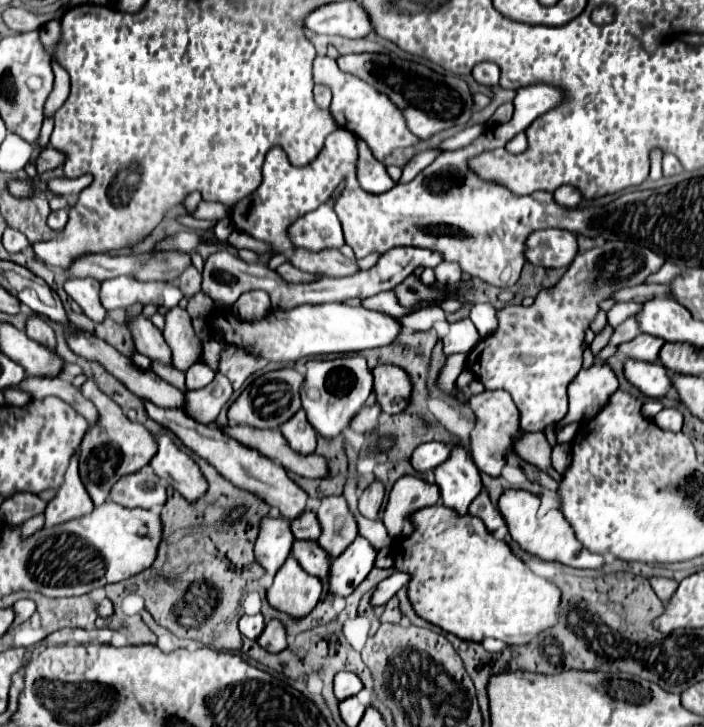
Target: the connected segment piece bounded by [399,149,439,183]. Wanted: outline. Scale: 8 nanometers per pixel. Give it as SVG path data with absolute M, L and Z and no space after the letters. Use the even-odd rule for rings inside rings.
M435 149L417 153L417 155L407 163L407 167L403 169L403 175L401 175L399 183L409 183L409 181L413 181L429 163L433 163L433 159L435 159L437 155L439 155L439 151L435 151Z

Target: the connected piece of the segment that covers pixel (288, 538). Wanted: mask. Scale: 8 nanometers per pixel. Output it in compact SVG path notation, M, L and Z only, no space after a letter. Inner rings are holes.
M265 517L259 521L259 537L255 541L255 559L269 573L275 575L277 569L289 557L293 545L293 533L289 521Z

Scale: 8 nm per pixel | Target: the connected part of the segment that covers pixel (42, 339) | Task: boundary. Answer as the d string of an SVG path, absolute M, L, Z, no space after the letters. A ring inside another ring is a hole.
M31 315L25 321L25 333L31 339L35 339L35 341L47 345L47 347L55 347L55 333L53 333L53 329L39 315Z

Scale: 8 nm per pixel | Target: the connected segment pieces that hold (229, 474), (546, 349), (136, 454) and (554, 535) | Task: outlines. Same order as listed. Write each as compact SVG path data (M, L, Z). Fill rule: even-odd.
M145 401L145 411L147 415L157 421L159 425L171 429L177 439L191 449L193 453L197 453L201 459L205 459L207 463L211 463L213 467L217 467L217 471L221 473L221 477L225 477L227 481L231 481L235 487L245 489L253 495L257 495L259 499L265 499L265 503L269 503L271 507L279 509L279 513L285 519L295 519L305 511L305 503L307 503L307 493L297 487L285 473L285 469L275 463L269 457L263 457L261 453L257 453L255 449L247 449L241 443L237 443L235 439L227 437L225 433L221 433L217 427L213 425L203 425L199 421L195 421L193 417L189 417L185 411L181 409L161 409L149 401Z
M617 241L617 243L607 243L603 247L593 247L585 253L579 253L571 267L565 271L565 275L559 279L557 285L551 289L539 291L535 303L531 307L523 305L507 305L497 311L499 327L495 333L483 337L473 351L467 355L467 369L485 385L485 389L503 389L511 395L513 403L521 411L523 417L523 431L525 433L535 433L535 431L545 431L547 425L561 421L567 415L567 387L569 383L577 377L581 371L583 363L583 339L585 331L589 329L591 321L599 313L599 303L607 301L613 297L615 291L639 283L645 283L645 279L655 273L663 265L663 259L649 251L647 247Z
M91 379L81 387L81 393L99 409L99 423L89 427L89 431L81 443L81 449L79 449L81 481L83 481L85 489L89 491L89 497L93 499L93 503L99 507L101 503L105 503L109 499L113 481L121 479L127 473L137 473L153 459L153 455L157 453L157 441L155 441L155 435L149 433L141 423L129 421L123 415L121 407L117 403L113 403L113 399L109 399L109 395L101 393L99 387Z
M509 489L499 497L499 511L501 515L507 519L507 527L509 527L509 535L515 543L519 543L521 549L541 557L543 561L557 561L569 567L579 567L579 569L597 569L601 567L605 561L601 555L585 551L585 547L573 537L573 529L569 527L569 523L565 521L565 517L559 511L549 511L543 513L539 509L539 497L523 491L523 489Z

